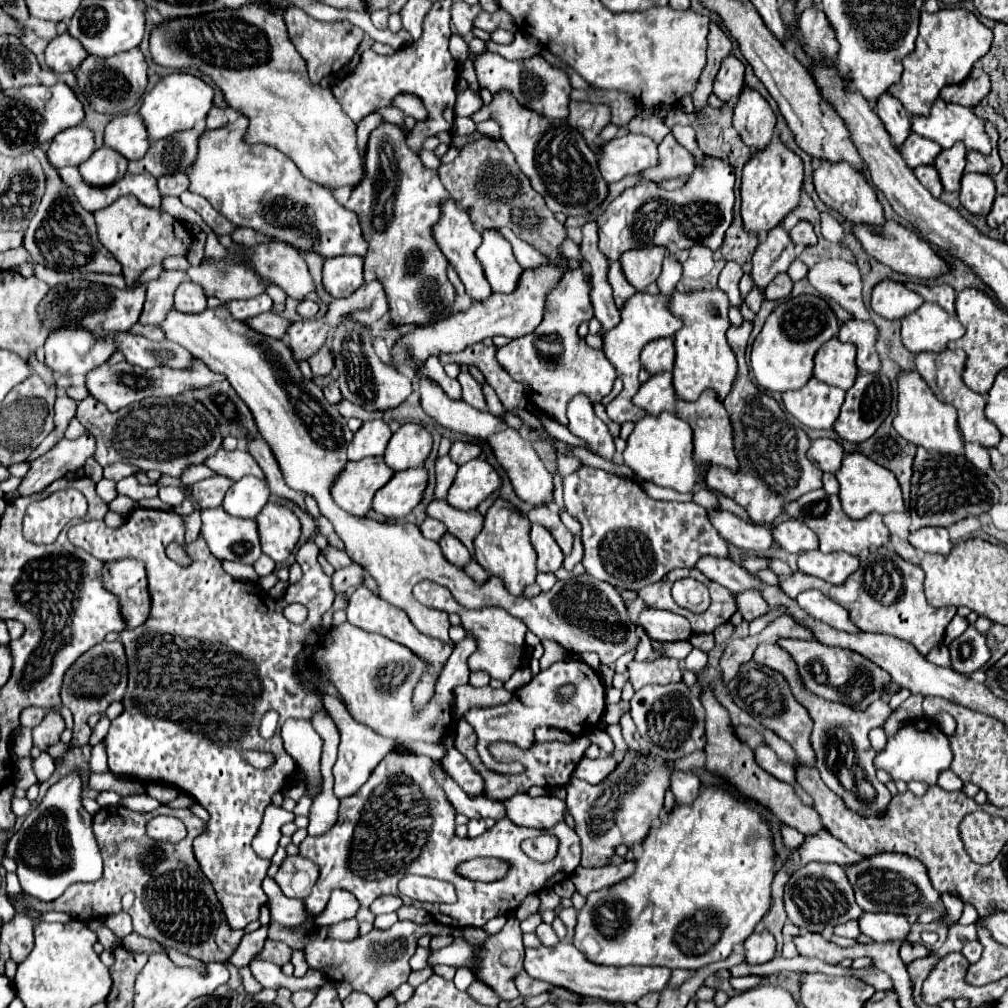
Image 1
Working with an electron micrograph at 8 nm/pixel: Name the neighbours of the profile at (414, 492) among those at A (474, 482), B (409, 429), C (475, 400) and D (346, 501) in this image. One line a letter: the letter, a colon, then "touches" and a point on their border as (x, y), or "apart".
A: apart
B: touches (409, 468)
C: apart
D: touches (380, 488)

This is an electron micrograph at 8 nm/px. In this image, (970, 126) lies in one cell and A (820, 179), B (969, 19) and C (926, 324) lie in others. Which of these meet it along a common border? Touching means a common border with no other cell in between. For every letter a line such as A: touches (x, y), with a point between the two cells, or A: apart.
A: apart
B: touches (928, 112)
C: apart

